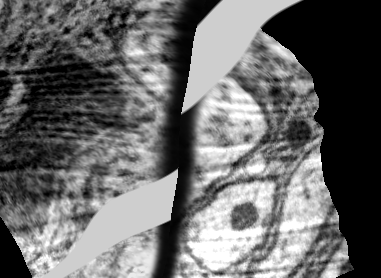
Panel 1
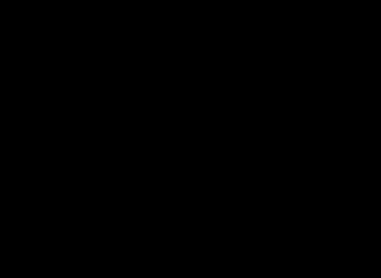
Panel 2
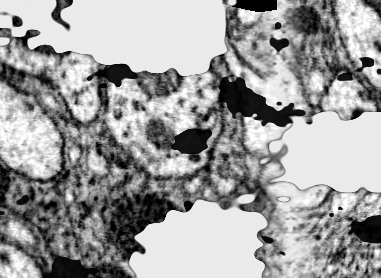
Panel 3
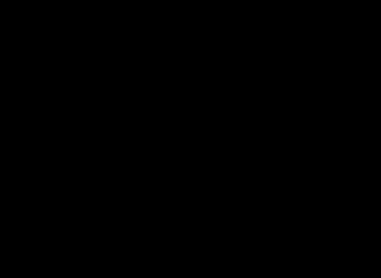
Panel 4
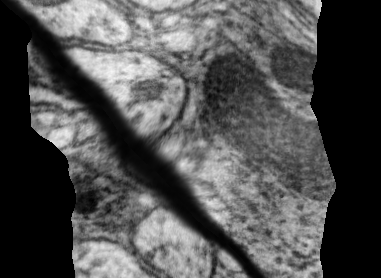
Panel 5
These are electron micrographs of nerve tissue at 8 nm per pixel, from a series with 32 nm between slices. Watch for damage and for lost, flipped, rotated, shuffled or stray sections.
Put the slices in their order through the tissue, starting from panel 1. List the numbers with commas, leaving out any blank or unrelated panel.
1, 3, 5

